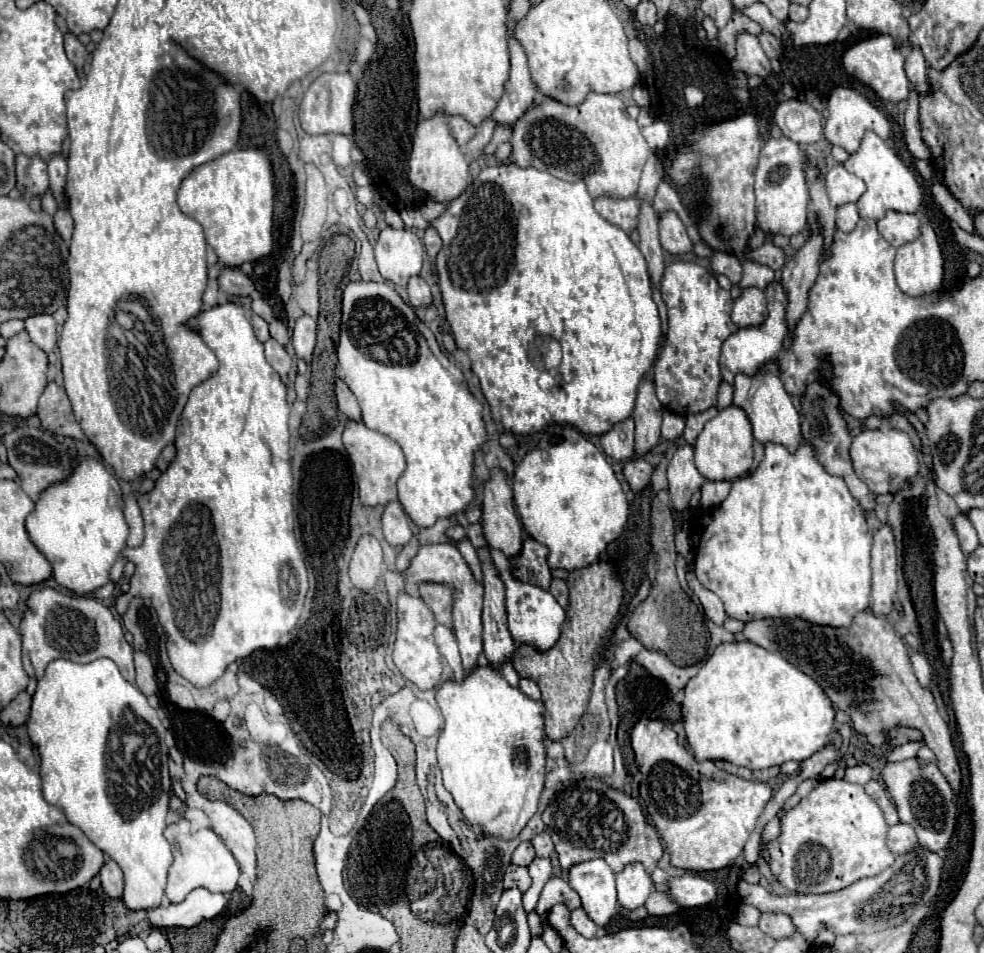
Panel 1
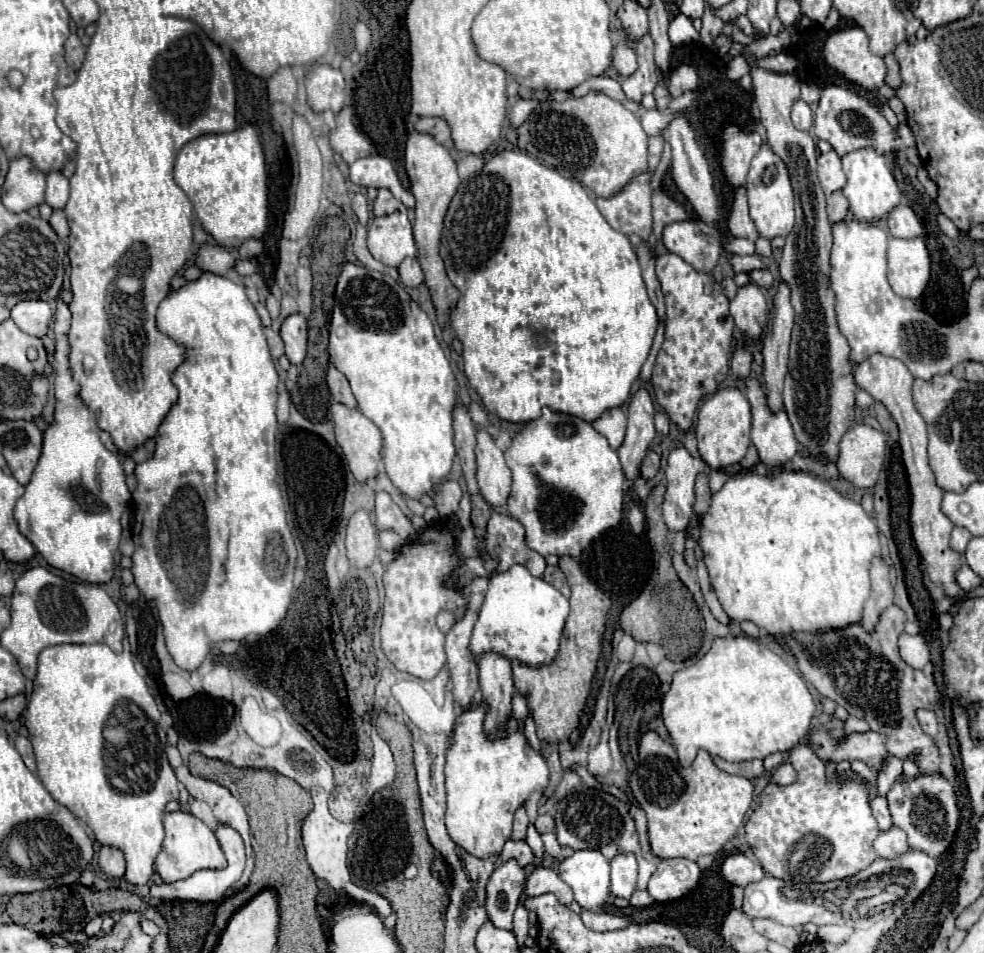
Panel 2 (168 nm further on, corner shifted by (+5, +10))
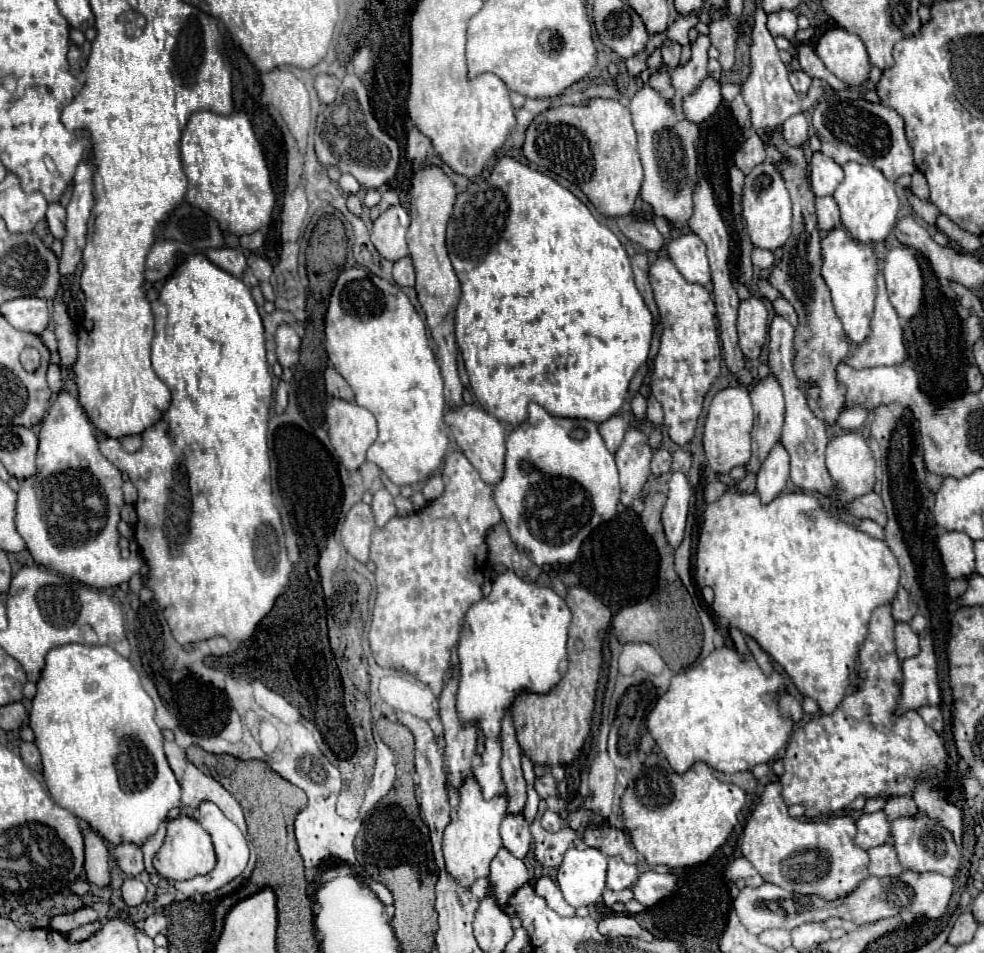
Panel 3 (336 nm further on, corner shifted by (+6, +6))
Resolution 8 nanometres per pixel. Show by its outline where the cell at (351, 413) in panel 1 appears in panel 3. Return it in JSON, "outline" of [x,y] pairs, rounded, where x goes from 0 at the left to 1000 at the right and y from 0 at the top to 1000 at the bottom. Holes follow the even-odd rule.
{"outline":[[[332,384],[332,388],[330,388],[330,407],[332,407],[332,413],[338,418],[359,422],[357,405],[351,401],[351,397],[338,384]]]}

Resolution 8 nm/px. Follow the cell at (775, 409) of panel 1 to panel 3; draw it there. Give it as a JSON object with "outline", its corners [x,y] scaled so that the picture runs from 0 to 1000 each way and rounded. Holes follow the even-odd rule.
{"outline":[[[790,466],[779,483],[775,485],[773,493],[769,495],[769,520],[775,529],[786,527],[796,514],[802,504],[802,476],[800,472]]]}

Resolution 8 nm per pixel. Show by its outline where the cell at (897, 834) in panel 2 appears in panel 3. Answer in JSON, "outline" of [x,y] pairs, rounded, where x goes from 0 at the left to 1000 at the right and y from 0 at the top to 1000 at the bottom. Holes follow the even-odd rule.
{"outline":[[[901,884],[897,888],[881,892],[881,896],[883,896],[883,917],[885,919],[912,921],[918,915],[916,907],[912,905],[912,896],[910,896],[908,886]]]}

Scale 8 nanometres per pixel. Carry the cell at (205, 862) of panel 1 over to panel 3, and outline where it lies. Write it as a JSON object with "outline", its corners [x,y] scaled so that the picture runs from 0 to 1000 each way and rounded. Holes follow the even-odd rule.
{"outline":[[[182,856],[170,865],[168,884],[162,890],[162,894],[158,896],[155,909],[168,923],[178,925],[178,923],[192,923],[202,917],[210,917],[212,913],[216,913],[218,905],[221,905],[221,900],[218,900],[218,892],[216,892],[212,875],[204,869],[204,865],[200,860],[196,860],[192,856]]]}

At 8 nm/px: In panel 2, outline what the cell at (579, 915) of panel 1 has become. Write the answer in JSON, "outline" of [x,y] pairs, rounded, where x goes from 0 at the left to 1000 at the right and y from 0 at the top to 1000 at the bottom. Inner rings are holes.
{"outline":[[[591,955],[589,963],[591,963],[596,974],[610,976],[610,978],[614,978],[614,976],[628,976],[628,974],[640,970],[636,963],[622,961],[622,959],[616,959],[616,957],[600,957],[600,955]]]}

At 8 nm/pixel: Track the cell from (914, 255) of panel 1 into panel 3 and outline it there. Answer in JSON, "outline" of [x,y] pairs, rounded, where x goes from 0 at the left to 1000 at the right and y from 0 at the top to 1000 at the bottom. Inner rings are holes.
{"outline":[[[905,260],[897,285],[903,317],[912,325],[914,334],[926,336],[934,327],[938,313],[938,292],[930,264],[926,260]]]}

